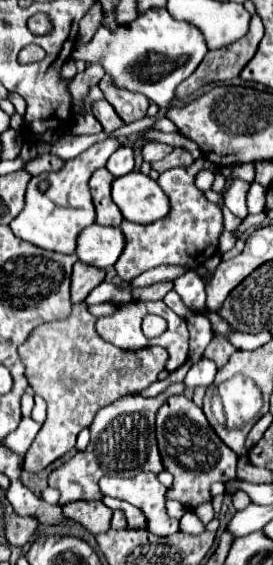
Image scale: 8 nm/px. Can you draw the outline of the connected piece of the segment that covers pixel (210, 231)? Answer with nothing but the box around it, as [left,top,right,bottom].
[116,158,222,280]

